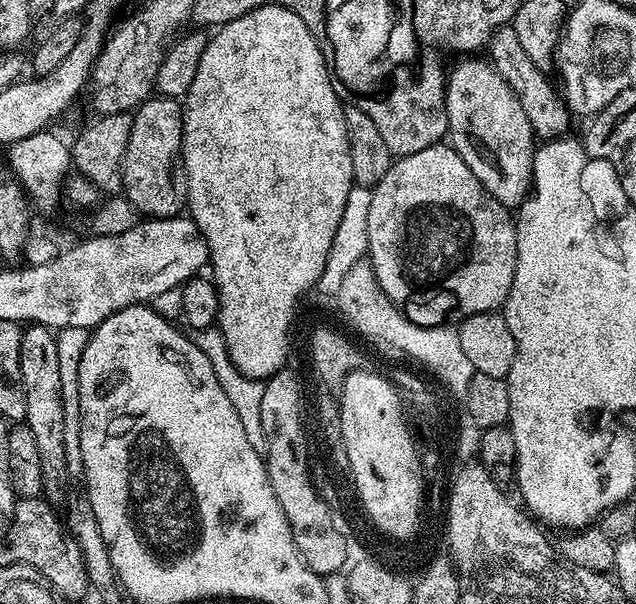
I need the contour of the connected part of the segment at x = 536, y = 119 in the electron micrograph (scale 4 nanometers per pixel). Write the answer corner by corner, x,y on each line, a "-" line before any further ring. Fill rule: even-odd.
511,23
503,24
488,39
486,56
493,70
502,74
502,82
506,82
506,86
510,86
510,90
514,90
518,102
522,102
522,110
526,110
526,118
530,118
533,133
544,142
563,137
567,133
564,131
567,130
568,119
570,119
567,105
557,94
553,83
551,86
547,78
544,77
547,75
542,69
534,62
530,62
530,57
527,56
526,50
521,46
518,34
514,34

